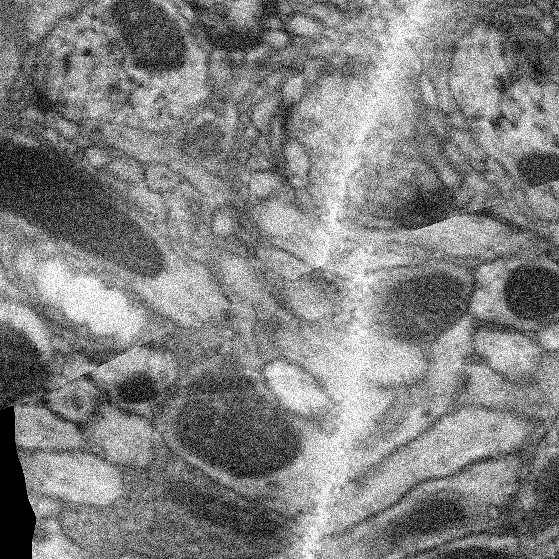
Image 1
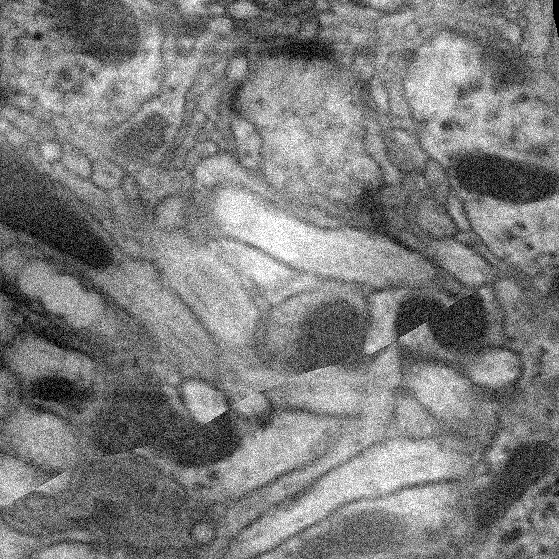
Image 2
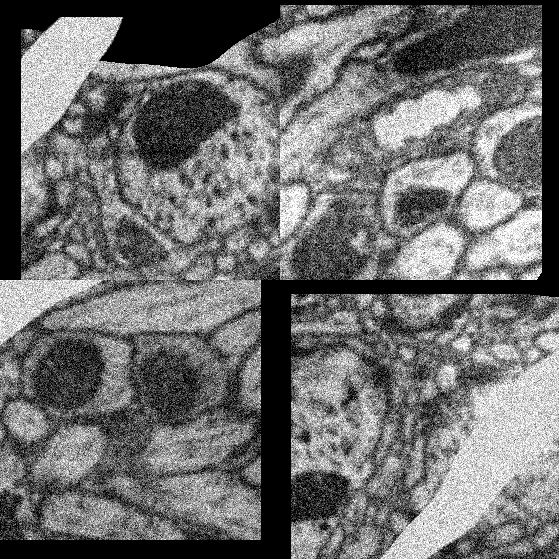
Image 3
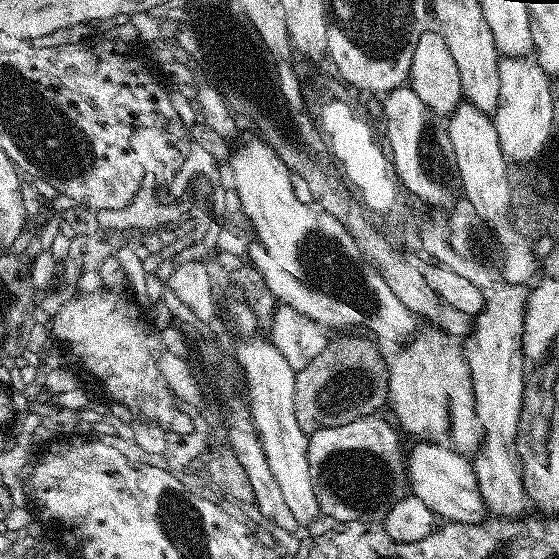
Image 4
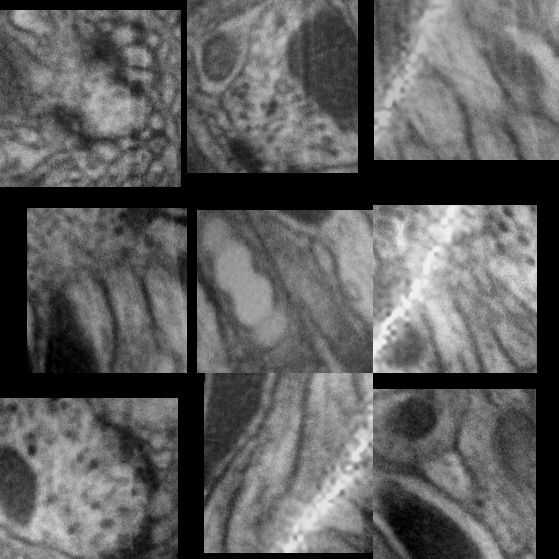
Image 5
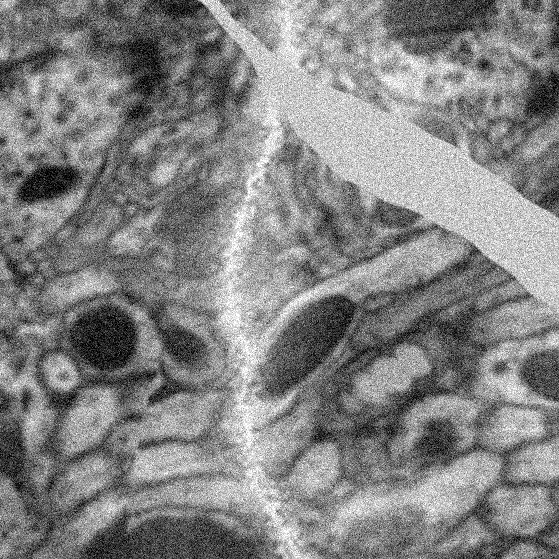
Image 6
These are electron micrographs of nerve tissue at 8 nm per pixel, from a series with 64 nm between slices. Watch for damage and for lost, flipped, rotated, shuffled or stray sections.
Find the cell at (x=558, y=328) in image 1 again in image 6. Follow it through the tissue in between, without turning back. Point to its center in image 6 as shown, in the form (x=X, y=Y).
(x=57, y=371)

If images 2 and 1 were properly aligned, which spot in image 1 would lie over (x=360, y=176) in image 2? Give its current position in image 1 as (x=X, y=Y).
(x=411, y=180)

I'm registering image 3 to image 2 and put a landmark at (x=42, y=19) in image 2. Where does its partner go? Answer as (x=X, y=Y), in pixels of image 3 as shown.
(x=230, y=118)

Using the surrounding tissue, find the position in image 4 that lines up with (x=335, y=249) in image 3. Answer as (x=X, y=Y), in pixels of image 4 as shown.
(x=469, y=243)

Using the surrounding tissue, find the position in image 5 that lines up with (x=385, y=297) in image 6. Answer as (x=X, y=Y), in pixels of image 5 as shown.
(x=330, y=260)

